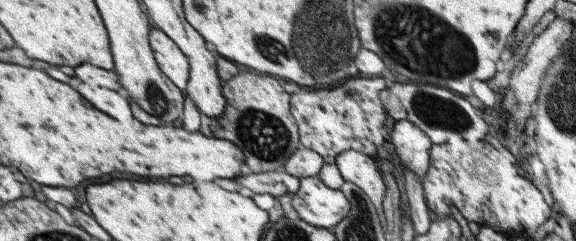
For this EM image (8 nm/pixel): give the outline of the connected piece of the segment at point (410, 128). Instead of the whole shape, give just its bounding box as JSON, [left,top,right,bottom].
[390,120,432,178]

